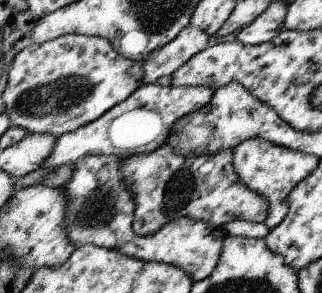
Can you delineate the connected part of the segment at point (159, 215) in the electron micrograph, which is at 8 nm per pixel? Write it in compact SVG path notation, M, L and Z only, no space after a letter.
M160 146L147 154L131 155L129 158L121 159L121 179L129 192L133 191L136 199L137 210L135 212L133 228L135 234L151 236L159 232L167 222L175 218L192 218L203 222L214 223L218 227L226 225L234 220L246 220L264 223L270 217L270 200L258 191L251 190L239 178L233 162L233 150L220 150L211 155L183 156L175 154L171 146Z

